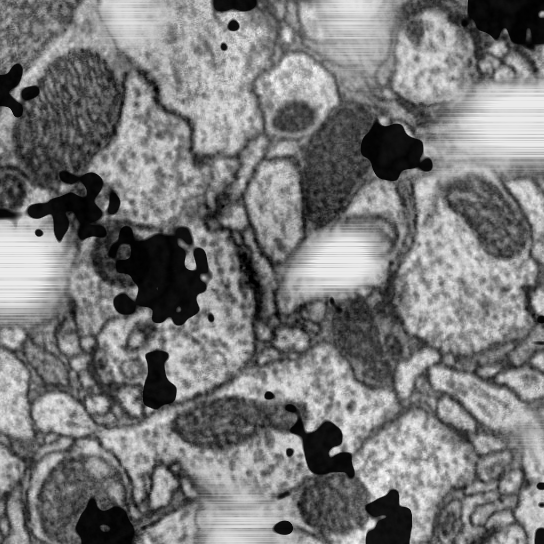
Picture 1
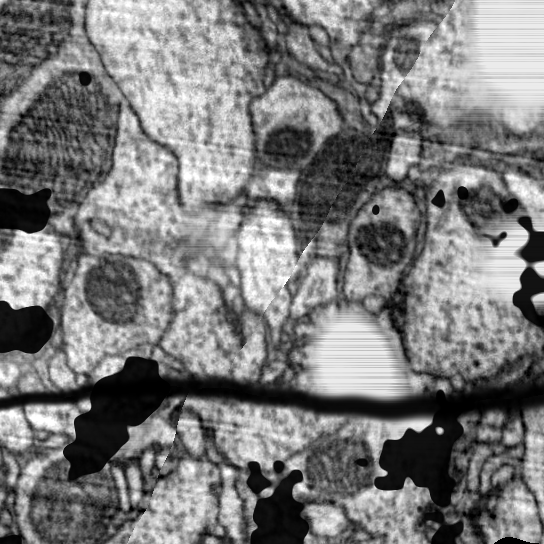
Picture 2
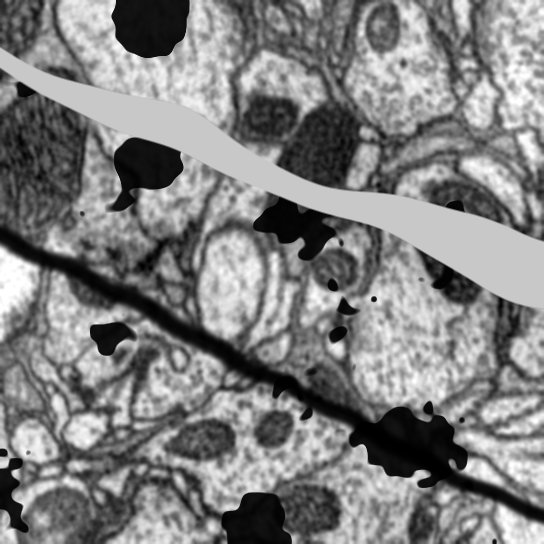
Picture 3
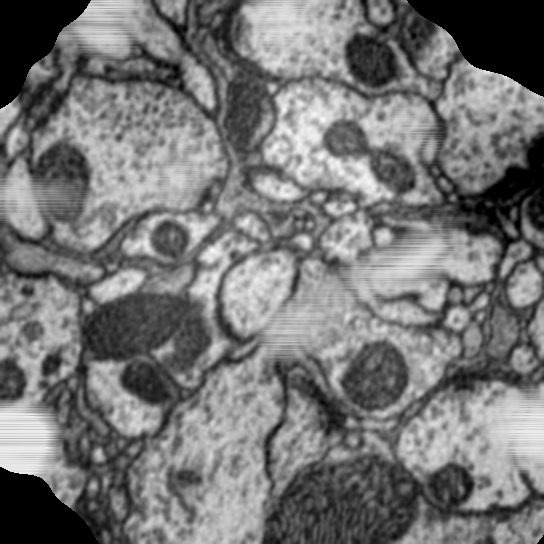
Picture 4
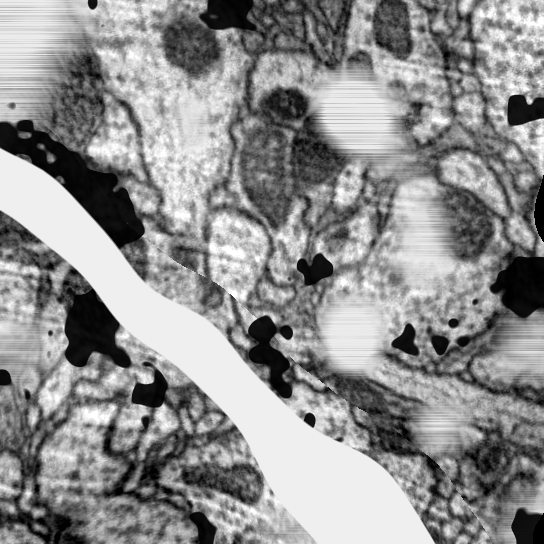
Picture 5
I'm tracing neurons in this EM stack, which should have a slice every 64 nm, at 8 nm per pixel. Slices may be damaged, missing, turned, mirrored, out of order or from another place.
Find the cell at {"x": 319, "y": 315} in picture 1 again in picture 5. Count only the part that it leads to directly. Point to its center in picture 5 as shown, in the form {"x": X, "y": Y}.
{"x": 271, "y": 296}

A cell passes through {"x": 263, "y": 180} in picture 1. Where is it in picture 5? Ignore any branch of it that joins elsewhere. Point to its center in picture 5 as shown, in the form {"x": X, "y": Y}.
{"x": 237, "y": 246}

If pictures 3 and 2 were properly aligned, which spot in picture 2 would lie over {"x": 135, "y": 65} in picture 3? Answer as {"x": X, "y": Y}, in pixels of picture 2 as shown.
{"x": 160, "y": 79}

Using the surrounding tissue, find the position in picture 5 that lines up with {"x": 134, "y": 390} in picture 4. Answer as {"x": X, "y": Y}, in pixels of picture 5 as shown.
{"x": 281, "y": 94}

